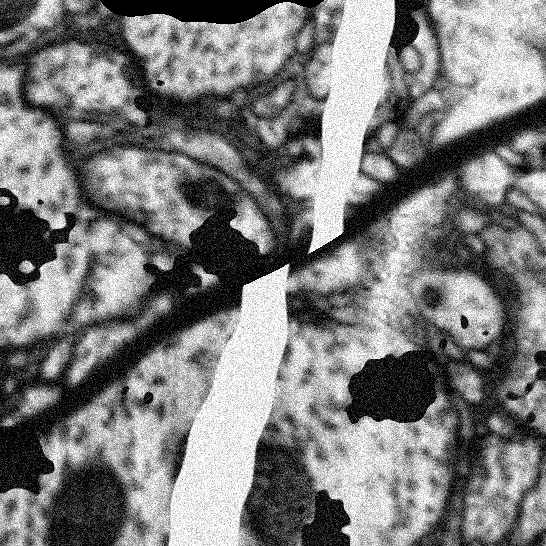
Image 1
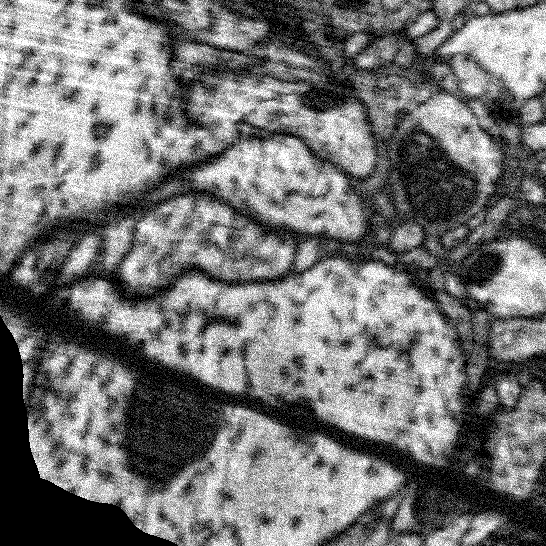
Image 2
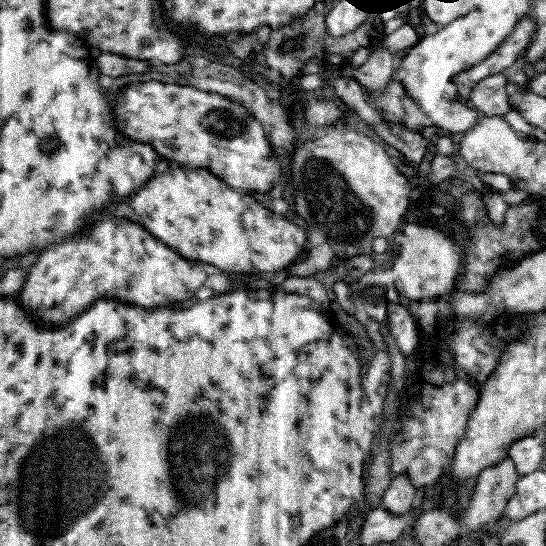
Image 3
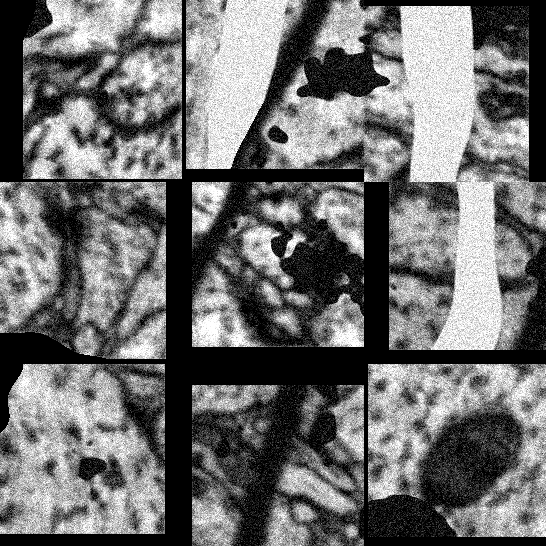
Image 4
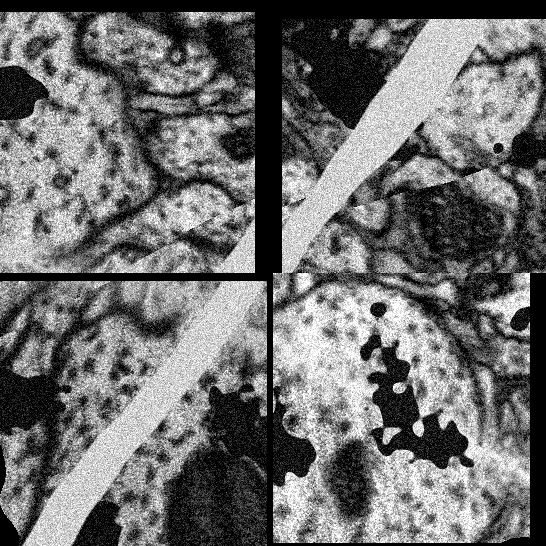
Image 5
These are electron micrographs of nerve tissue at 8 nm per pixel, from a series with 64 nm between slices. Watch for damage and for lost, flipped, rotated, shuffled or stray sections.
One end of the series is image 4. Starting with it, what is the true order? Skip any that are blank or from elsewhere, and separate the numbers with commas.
4, 1, 3, 2, 5

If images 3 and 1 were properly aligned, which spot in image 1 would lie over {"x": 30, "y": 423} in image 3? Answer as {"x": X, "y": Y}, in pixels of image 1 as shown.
{"x": 57, "y": 448}

